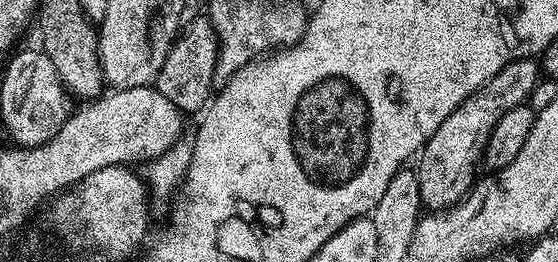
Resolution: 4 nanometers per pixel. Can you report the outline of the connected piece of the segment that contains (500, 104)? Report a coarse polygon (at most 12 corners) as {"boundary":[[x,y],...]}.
{"boundary":[[513,59],[432,133],[416,163],[422,205],[445,211],[476,183],[492,129],[540,82]]}

